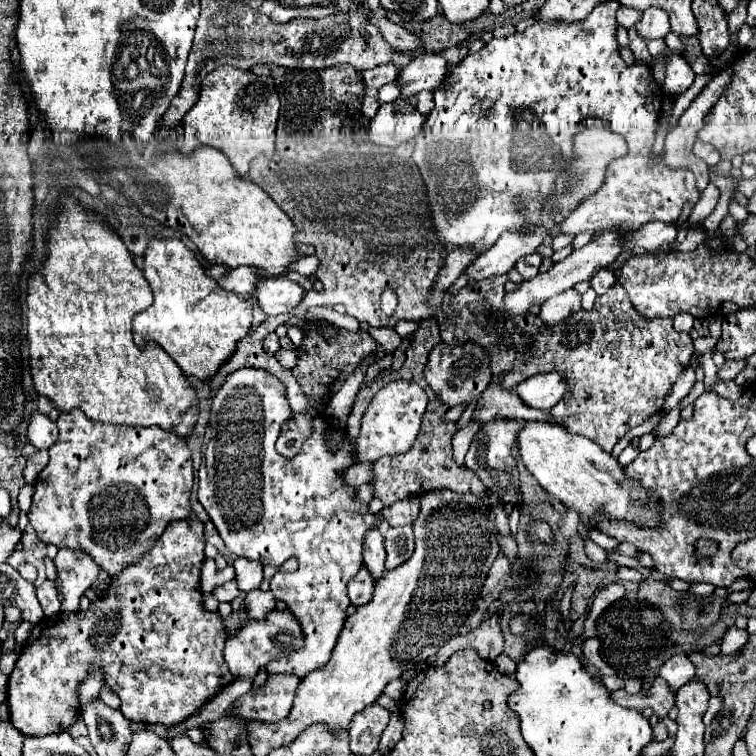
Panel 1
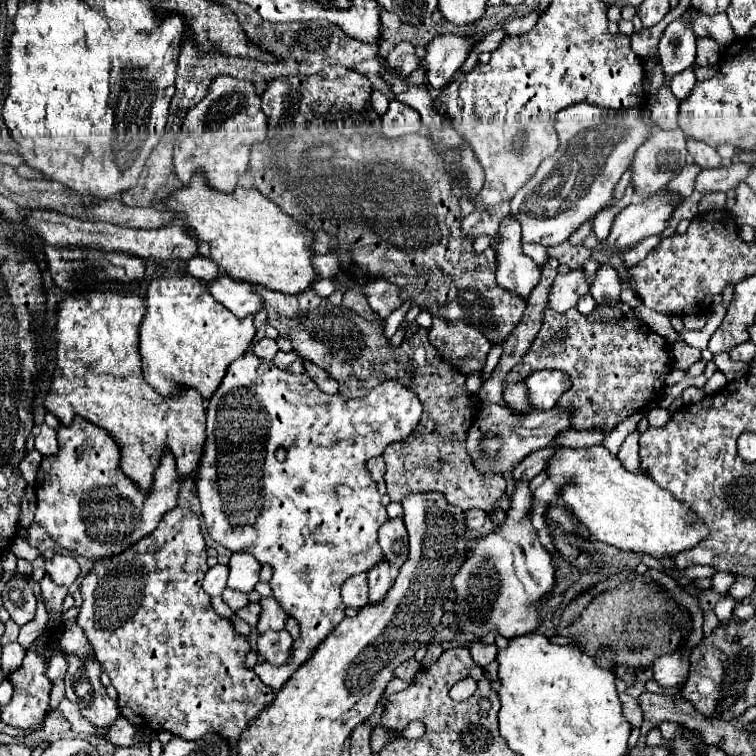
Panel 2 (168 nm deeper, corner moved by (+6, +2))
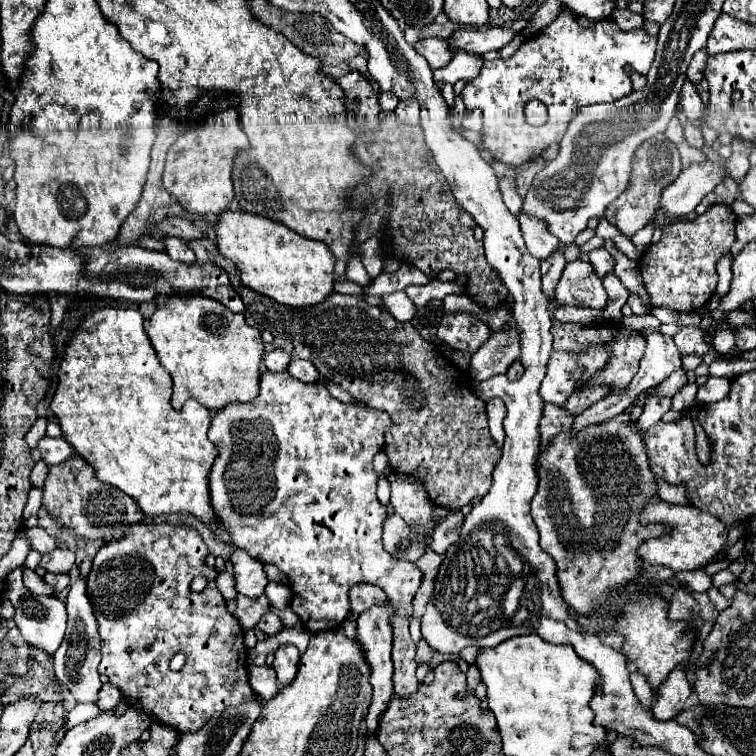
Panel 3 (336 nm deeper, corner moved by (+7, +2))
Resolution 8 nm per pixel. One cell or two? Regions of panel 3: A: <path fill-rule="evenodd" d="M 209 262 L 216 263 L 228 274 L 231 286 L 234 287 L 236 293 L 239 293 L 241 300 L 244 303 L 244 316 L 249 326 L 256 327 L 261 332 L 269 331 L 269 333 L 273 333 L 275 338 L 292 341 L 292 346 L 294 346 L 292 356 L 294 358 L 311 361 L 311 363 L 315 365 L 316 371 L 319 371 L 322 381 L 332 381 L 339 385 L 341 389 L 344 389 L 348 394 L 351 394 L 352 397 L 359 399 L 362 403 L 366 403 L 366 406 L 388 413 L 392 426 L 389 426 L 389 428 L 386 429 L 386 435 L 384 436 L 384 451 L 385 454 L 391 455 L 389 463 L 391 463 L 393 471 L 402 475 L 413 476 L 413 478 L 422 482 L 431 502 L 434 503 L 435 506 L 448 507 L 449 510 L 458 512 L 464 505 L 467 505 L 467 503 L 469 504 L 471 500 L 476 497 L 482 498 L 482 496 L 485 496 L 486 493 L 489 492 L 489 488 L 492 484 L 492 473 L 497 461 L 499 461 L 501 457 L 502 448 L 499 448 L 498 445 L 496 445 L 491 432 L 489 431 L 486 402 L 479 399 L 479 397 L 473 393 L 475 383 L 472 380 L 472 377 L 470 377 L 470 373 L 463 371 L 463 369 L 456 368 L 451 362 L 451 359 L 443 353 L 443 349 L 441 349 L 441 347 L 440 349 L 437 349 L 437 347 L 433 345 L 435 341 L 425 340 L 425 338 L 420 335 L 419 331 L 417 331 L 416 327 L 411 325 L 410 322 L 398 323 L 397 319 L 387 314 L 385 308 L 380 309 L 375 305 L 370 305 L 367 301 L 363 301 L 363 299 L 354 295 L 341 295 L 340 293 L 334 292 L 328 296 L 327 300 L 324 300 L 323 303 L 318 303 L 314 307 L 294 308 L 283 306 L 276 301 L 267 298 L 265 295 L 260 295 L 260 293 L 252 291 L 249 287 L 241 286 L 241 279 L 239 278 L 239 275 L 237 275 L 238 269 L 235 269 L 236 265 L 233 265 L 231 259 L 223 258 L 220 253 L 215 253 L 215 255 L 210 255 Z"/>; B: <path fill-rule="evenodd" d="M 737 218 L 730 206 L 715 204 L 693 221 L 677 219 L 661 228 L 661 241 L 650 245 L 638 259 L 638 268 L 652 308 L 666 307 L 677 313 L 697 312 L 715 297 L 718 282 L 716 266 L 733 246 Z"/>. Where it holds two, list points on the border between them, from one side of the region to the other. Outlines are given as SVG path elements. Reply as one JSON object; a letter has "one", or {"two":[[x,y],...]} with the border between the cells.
{"A":"one","B":"one"}

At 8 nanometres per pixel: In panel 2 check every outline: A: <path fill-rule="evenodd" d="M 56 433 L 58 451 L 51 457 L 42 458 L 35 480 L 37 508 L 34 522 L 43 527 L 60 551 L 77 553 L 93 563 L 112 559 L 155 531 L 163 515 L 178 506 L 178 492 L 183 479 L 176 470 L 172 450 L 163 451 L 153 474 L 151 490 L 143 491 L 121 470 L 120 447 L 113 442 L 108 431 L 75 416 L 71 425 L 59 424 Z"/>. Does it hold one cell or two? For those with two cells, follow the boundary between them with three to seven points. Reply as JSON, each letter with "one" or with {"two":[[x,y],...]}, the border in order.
{"A":"one"}

